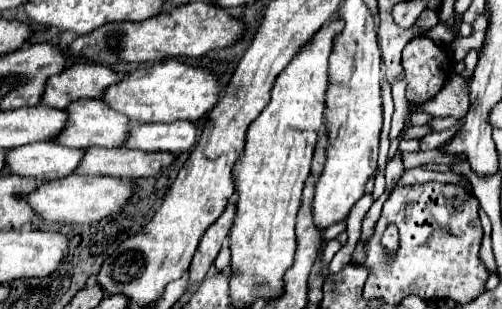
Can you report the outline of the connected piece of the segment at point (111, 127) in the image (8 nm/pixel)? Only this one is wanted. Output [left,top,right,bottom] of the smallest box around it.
[53,98,131,148]

